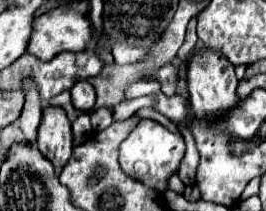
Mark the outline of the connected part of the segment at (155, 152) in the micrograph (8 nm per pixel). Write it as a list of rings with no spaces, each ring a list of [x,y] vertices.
[[[143,118],[139,122],[139,126],[135,126],[135,130],[125,138],[125,142],[119,150],[119,162],[121,162],[123,172],[159,194],[163,194],[167,190],[167,182],[179,170],[183,156],[185,156],[183,138],[179,134],[173,134],[159,122],[147,120],[147,118]]]

